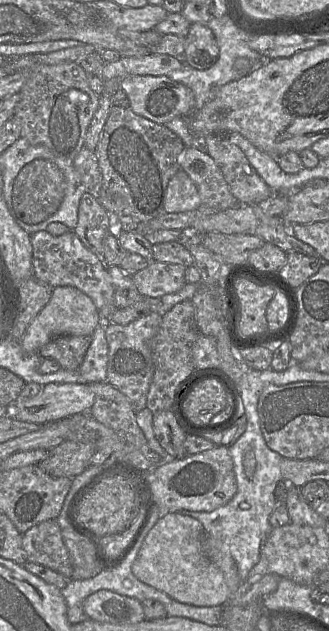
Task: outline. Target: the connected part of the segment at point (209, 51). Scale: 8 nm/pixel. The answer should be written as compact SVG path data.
M192 23L185 37L185 51L180 58L183 65L187 64L198 70L211 68L219 57L216 37L207 24Z

